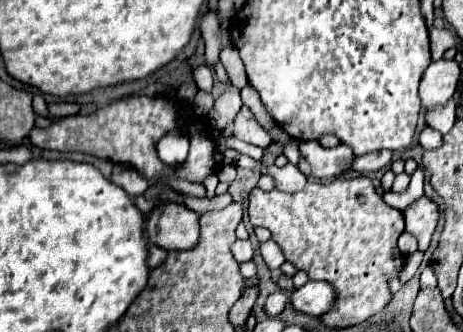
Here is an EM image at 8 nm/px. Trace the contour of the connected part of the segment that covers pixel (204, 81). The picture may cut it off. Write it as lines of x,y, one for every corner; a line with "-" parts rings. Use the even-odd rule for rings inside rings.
201,65
201,67
195,69
193,75
195,75
195,83
197,83
197,87
199,87
201,91
211,93
211,89
213,89
213,71
211,71
211,67

